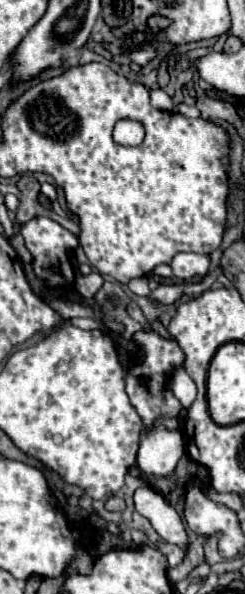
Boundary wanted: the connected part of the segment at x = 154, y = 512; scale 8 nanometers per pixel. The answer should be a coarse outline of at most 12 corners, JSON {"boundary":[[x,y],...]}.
{"boundary":[[137,488],[135,510],[163,540],[187,548],[181,516],[153,488]]}

